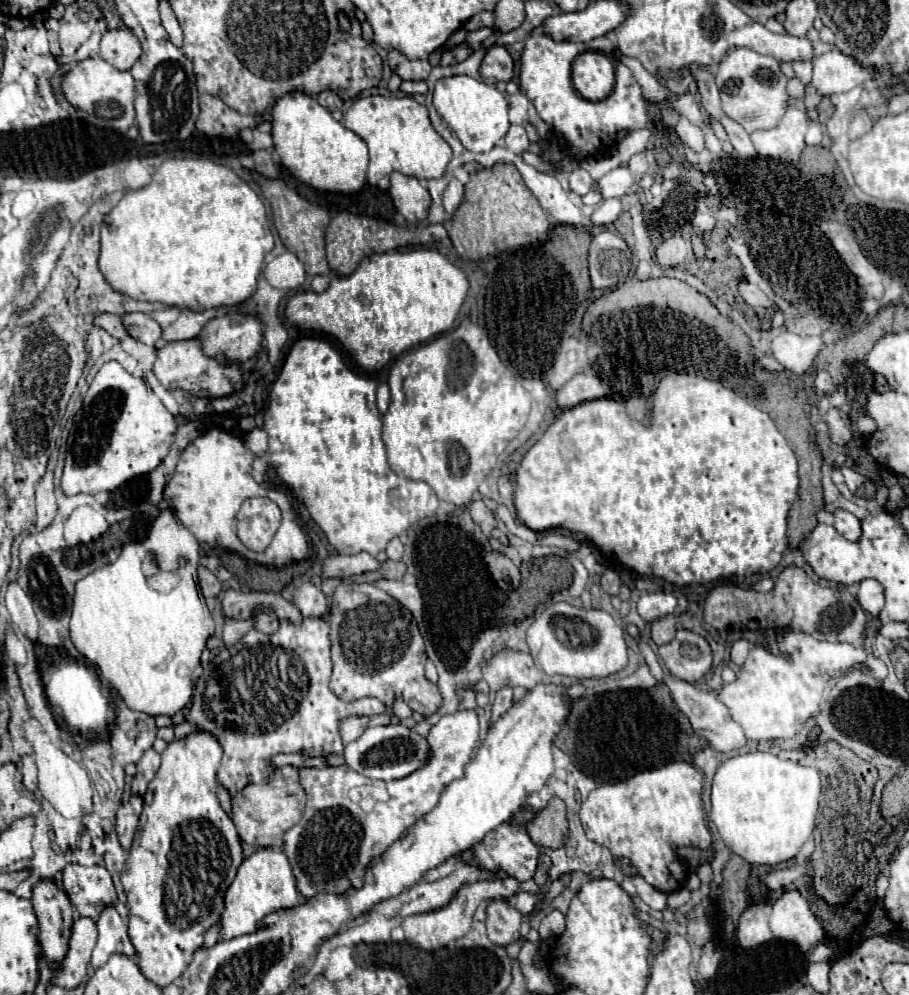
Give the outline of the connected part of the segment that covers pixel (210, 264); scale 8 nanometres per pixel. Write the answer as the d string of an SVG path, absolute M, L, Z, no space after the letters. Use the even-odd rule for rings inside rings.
M167 159L159 165L159 169L153 175L153 181L137 191L127 191L123 199L117 203L117 207L105 215L105 221L101 225L101 249L99 249L99 271L107 279L107 283L117 291L123 293L131 299L137 301L157 301L163 305L171 307L187 307L193 311L203 311L203 309L213 309L221 305L239 305L245 303L255 291L257 291L257 277L261 273L261 265L265 255L273 249L273 235L269 231L265 207L257 193L243 181L239 179L229 167L217 165L209 159Z

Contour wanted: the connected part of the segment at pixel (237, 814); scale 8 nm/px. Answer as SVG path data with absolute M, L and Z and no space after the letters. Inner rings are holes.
M281 767L275 771L269 783L247 785L233 799L233 823L243 843L255 847L273 847L273 849L281 847L281 837L285 829L301 821L301 813L305 809L305 793L297 781L297 773L299 769L295 767Z

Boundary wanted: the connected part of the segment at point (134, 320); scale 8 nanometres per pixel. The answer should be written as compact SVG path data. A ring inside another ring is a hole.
M127 313L123 317L123 325L133 339L137 339L149 347L155 347L157 341L161 339L161 333L163 333L159 323L145 313Z

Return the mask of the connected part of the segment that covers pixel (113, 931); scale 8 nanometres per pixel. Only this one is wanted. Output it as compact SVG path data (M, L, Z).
M109 907L101 913L97 921L97 931L99 931L99 937L91 957L93 969L99 969L101 965L105 965L105 961L115 953L135 957L135 947L127 935L127 923L125 919L121 919L115 907Z

